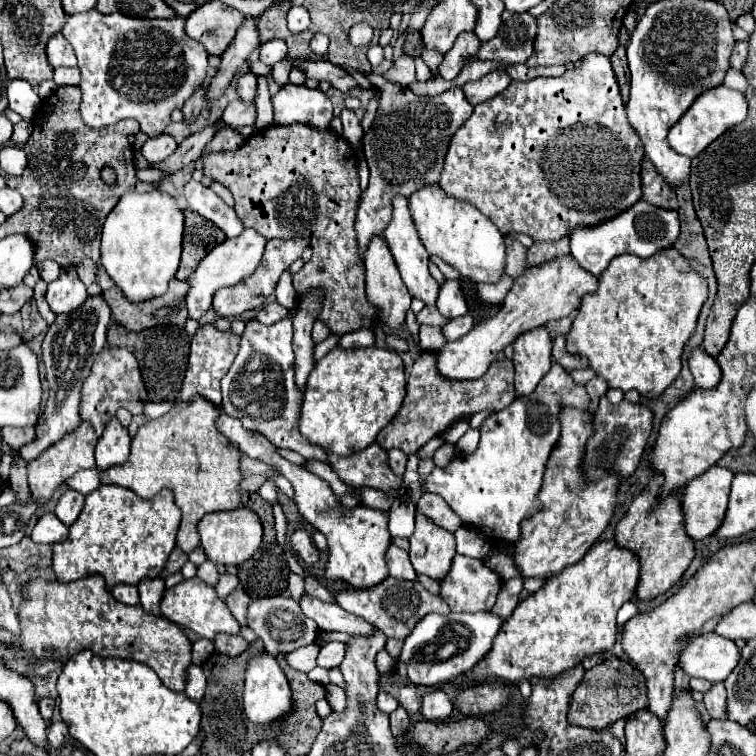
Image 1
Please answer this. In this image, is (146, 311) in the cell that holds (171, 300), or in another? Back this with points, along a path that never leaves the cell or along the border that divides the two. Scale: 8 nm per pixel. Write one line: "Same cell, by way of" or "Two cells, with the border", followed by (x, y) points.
Same cell, by way of (153, 307)

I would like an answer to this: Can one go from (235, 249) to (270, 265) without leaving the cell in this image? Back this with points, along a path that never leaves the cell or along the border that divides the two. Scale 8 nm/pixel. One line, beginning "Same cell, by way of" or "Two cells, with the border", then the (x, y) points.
Two cells, with the border (212, 308), (212, 299), (217, 290), (236, 286), (241, 280), (248, 278), (255, 272), (257, 266), (261, 263), (261, 258), (268, 241)

